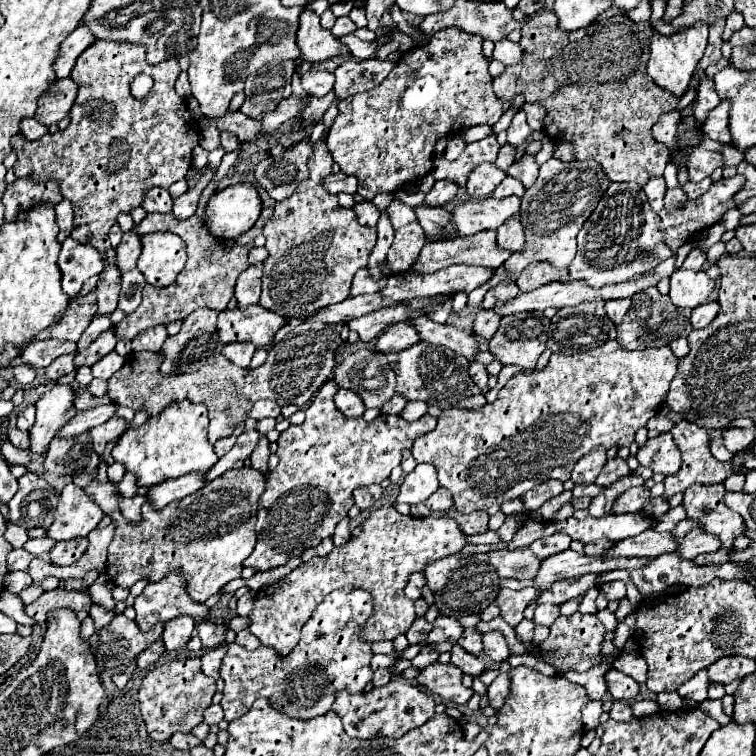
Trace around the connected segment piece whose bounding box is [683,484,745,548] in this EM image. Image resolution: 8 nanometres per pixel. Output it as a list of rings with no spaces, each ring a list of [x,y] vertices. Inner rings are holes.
[[[689,486],[685,490],[683,506],[687,510],[687,518],[695,518],[703,524],[703,530],[719,536],[723,548],[731,548],[735,536],[743,536],[745,522],[743,518],[729,510],[723,502],[725,486]]]

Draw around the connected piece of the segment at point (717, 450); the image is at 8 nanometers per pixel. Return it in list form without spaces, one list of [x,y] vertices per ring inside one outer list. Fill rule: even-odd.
[[[713,429],[710,432],[710,450],[713,456],[720,462],[728,462],[733,458],[733,453],[729,452],[722,443],[723,429]]]

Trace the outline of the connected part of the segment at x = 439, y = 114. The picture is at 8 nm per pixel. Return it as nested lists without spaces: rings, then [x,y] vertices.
[[[447,28],[431,36],[431,42],[423,48],[415,48],[405,54],[391,74],[375,88],[349,96],[337,104],[339,116],[327,134],[327,148],[333,162],[341,166],[341,172],[359,178],[357,194],[371,200],[379,192],[395,192],[405,184],[419,184],[433,166],[433,150],[439,138],[461,134],[477,124],[495,124],[509,108],[511,100],[499,100],[493,92],[493,78],[489,76],[489,62],[481,52],[483,38],[467,34],[457,28]]]

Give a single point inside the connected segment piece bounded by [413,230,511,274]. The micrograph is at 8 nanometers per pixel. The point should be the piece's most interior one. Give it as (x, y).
(480, 250)

